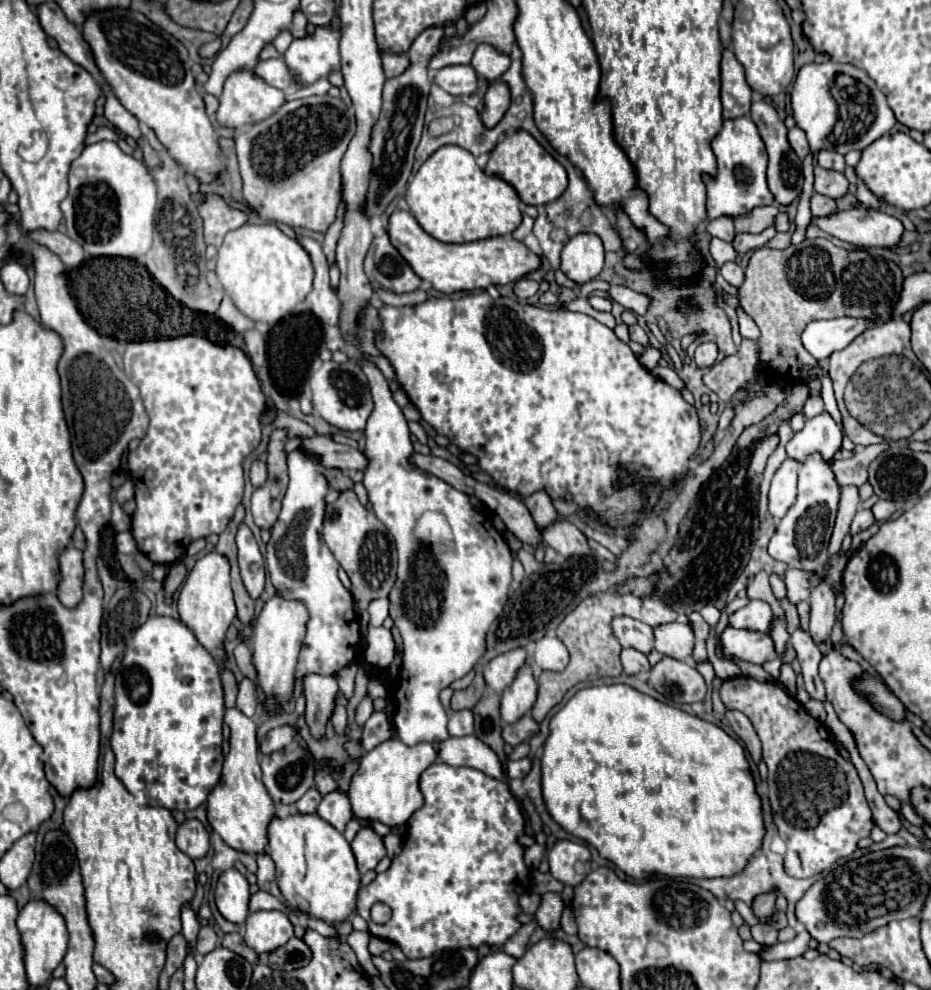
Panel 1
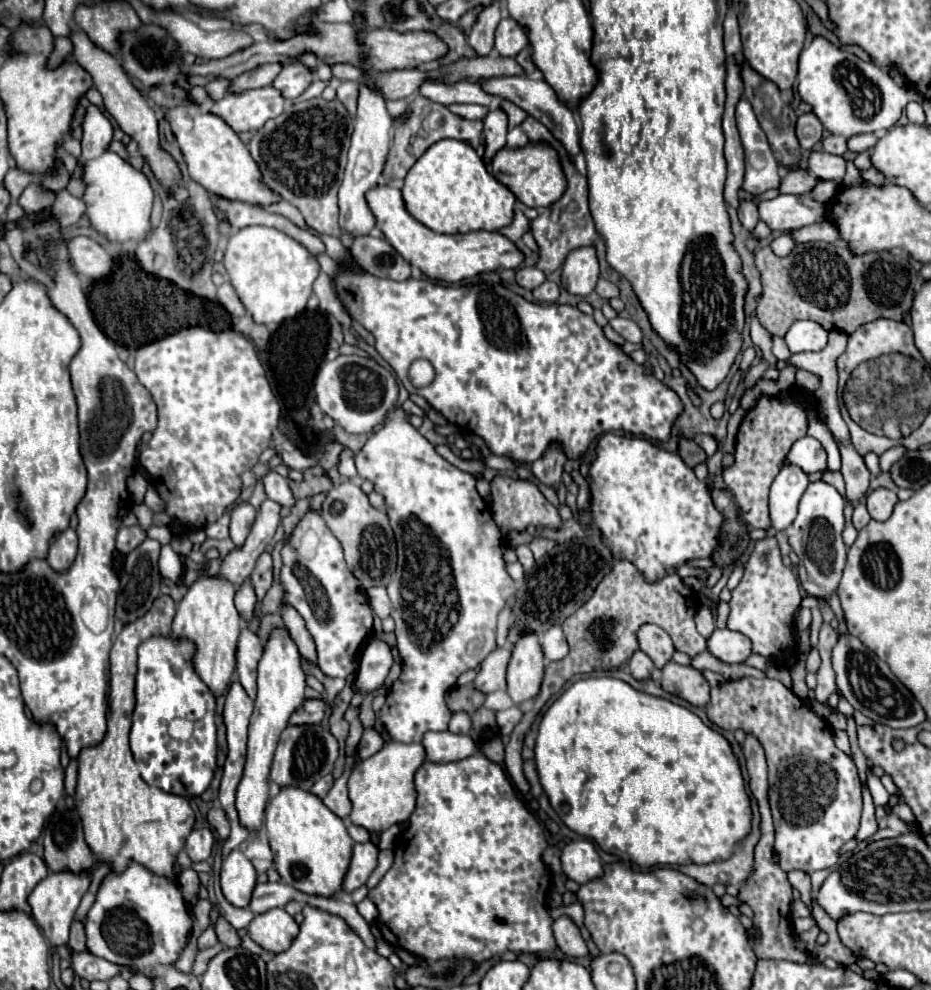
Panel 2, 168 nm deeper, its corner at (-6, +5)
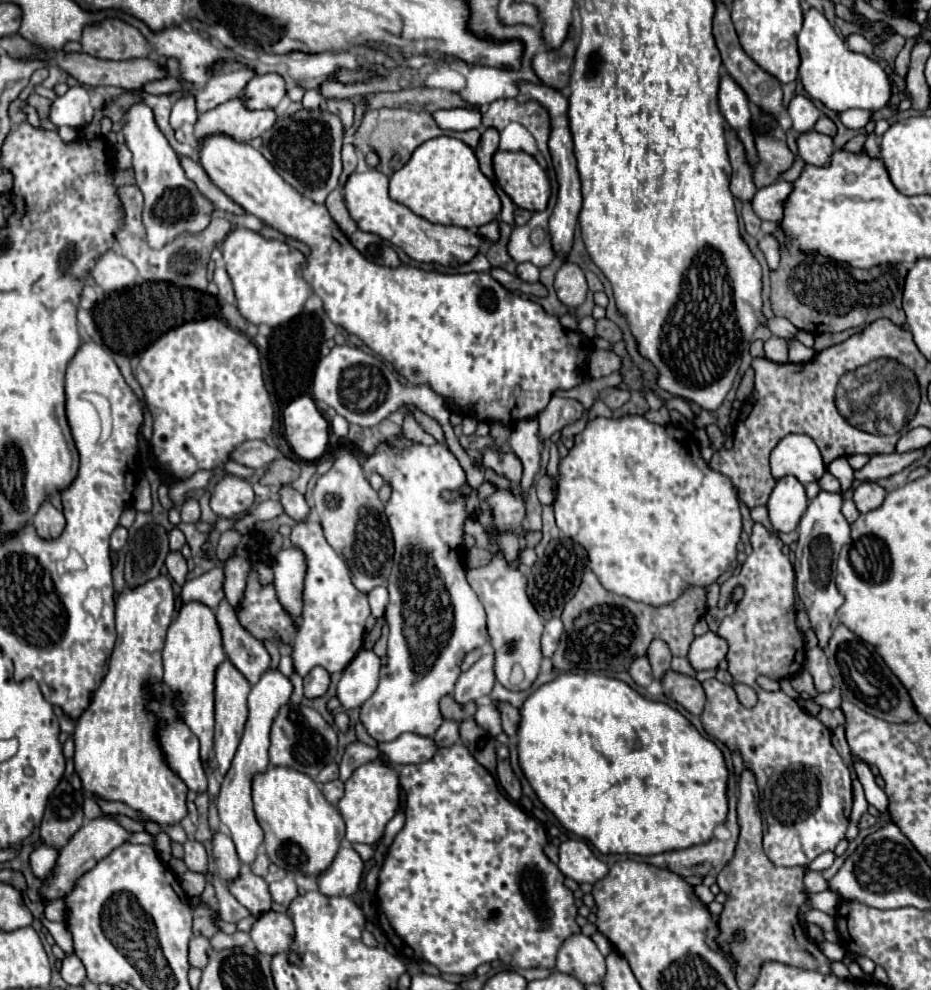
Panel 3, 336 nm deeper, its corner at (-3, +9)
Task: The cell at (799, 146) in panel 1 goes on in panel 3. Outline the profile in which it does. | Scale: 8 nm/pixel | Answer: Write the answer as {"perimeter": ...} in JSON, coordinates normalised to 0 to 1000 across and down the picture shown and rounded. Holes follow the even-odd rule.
{"perimeter":[[[856,96],[850,100],[845,114],[847,114],[847,118],[852,122],[852,130],[856,134],[871,132],[875,128],[878,120],[882,118],[882,112],[875,108],[875,104],[863,96]]]}

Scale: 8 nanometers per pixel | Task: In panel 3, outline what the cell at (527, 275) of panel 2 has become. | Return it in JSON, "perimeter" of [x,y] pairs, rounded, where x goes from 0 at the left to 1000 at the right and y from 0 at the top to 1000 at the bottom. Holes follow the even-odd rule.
{"perimeter":[[[557,266],[555,268],[555,278],[566,286],[579,284],[579,272],[573,266]]]}

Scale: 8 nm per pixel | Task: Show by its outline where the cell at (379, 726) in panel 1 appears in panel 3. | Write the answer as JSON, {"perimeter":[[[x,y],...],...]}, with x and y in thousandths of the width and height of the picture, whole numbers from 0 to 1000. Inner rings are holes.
{"perimeter":[[[379,748],[379,751],[371,757],[371,763],[368,763],[366,773],[364,773],[364,777],[366,777],[366,789],[373,789],[375,783],[377,783],[386,773],[396,771],[396,769],[403,769],[403,767],[407,767],[407,765],[409,765],[409,763],[407,763],[407,757],[396,755],[396,753],[392,753],[392,751],[388,751],[388,748]]]}

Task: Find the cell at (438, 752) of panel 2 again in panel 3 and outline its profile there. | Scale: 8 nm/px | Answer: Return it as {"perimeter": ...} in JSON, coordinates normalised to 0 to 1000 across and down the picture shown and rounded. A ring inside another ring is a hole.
{"perimeter":[[[433,740],[429,746],[420,751],[407,751],[407,759],[416,763],[422,773],[452,771],[465,767],[469,755],[461,744],[448,744],[448,740]]]}

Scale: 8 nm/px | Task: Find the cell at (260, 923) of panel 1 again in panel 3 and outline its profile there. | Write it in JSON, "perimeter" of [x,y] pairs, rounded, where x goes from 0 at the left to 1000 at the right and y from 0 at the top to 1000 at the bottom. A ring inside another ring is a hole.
{"perimeter":[[[287,920],[278,924],[278,928],[272,932],[267,944],[278,963],[295,965],[295,963],[310,959],[317,938],[315,938],[315,930],[310,924]]]}

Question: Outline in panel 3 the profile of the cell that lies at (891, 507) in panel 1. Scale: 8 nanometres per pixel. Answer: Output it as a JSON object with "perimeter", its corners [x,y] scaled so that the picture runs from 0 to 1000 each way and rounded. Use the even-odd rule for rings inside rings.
{"perimeter":[[[931,486],[931,488],[925,488],[916,496],[916,506],[918,506],[918,510],[925,518],[931,518],[931,516],[938,516],[938,514],[946,512],[951,500],[953,500],[953,496],[946,490]]]}

